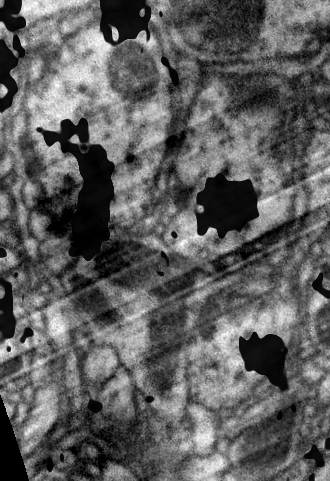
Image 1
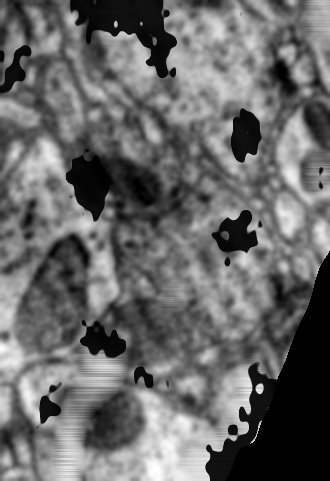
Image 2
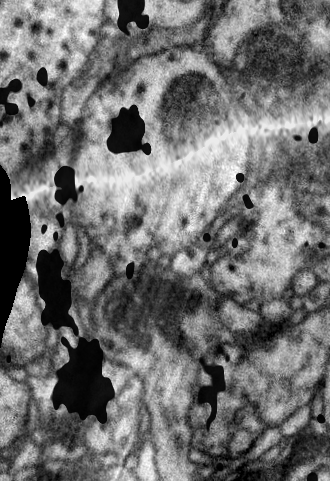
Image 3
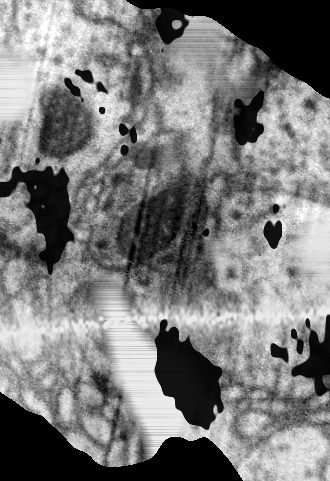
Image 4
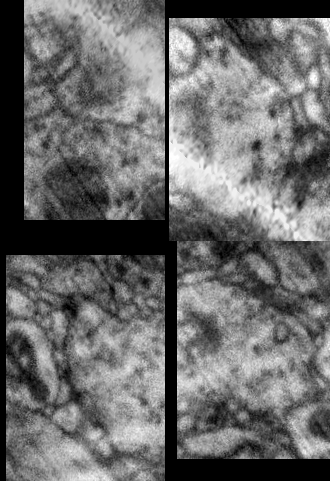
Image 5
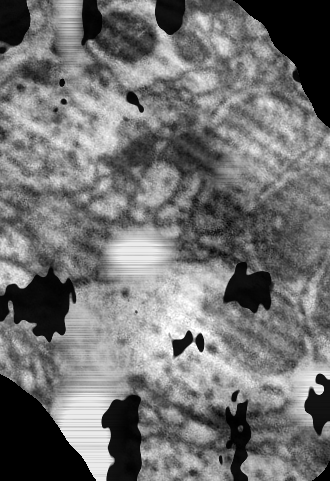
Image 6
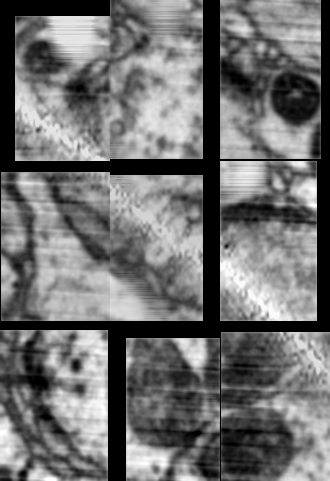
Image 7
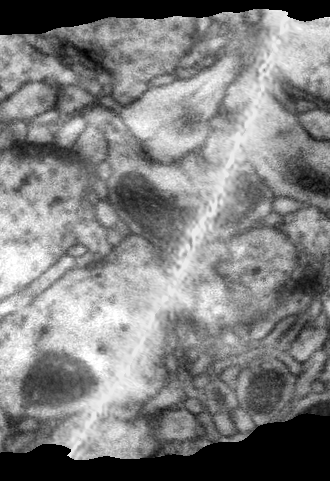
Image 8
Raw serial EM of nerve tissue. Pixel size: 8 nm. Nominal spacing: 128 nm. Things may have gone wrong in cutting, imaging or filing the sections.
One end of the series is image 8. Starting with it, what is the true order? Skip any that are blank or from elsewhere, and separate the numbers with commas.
8, 1, 3, 6, 7, 2, 5, 4

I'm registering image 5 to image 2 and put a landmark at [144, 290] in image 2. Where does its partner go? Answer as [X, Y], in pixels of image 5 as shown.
[117, 119]

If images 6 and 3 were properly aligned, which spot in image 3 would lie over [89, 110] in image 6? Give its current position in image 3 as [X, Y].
[272, 387]

